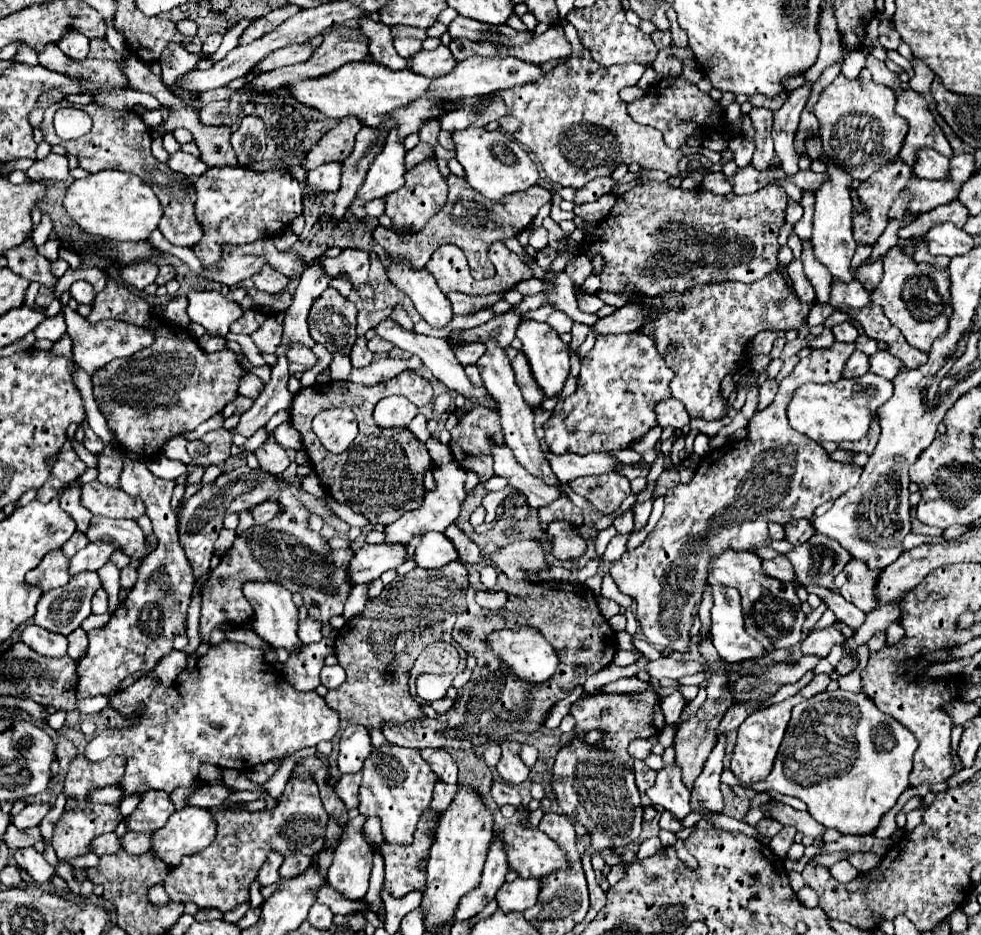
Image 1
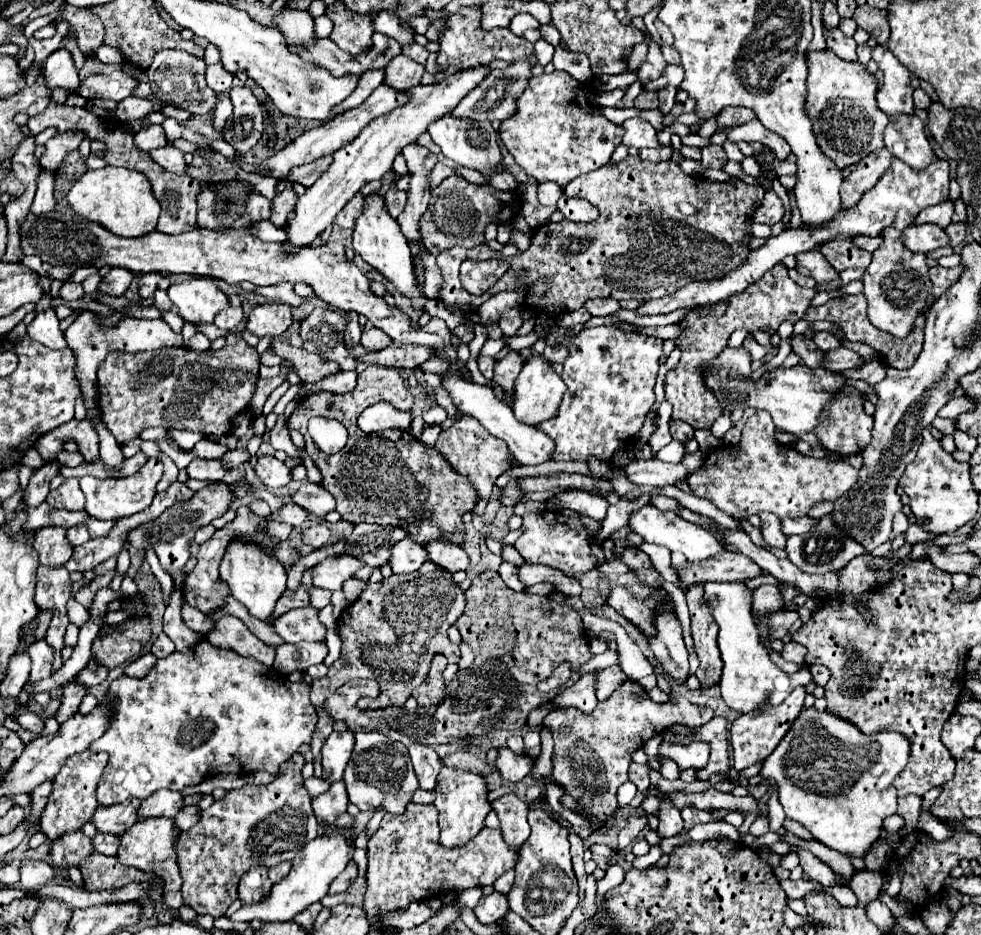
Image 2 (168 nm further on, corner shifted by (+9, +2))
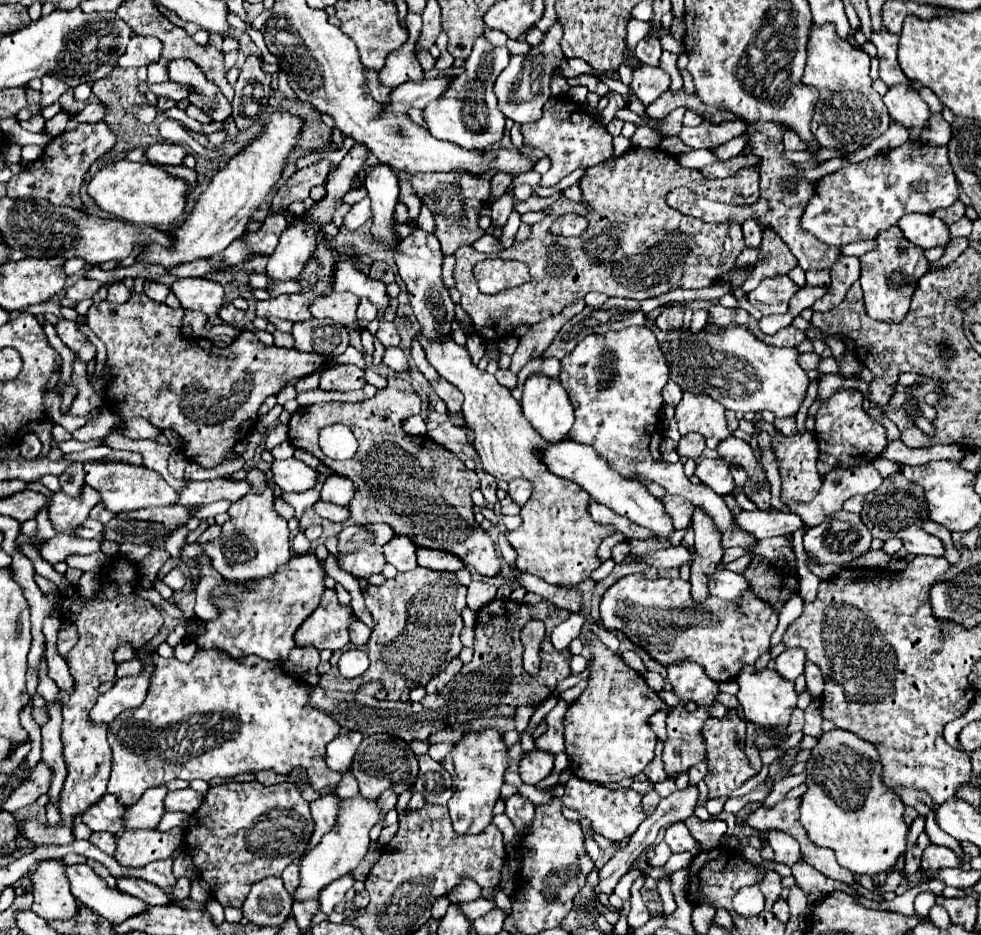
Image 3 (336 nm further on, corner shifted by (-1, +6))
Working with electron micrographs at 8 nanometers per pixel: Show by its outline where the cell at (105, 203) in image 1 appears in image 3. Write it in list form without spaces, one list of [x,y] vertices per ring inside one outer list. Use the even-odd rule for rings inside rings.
[[[116,161],[102,167],[88,183],[88,195],[94,203],[128,223],[150,225],[150,227],[170,227],[184,213],[186,185],[182,179],[170,177],[166,171],[152,163],[132,163],[132,161]]]

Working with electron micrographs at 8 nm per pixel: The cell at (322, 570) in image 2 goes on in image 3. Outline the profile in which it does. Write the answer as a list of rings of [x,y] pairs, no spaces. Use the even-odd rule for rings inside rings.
[[[306,553],[292,557],[290,563],[282,567],[278,575],[274,575],[274,579],[258,579],[258,583],[226,581],[226,587],[216,589],[214,593],[214,601],[222,615],[208,625],[200,619],[194,619],[188,625],[188,635],[198,643],[198,647],[218,647],[234,659],[254,653],[266,661],[284,663],[290,649],[296,645],[294,631],[320,605],[320,599],[326,591],[324,579],[326,569],[320,559],[314,553]]]

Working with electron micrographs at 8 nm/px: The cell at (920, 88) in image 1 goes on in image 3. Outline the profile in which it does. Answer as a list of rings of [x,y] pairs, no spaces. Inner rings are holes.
[[[942,113],[930,117],[930,127],[926,135],[922,135],[922,141],[928,145],[946,145],[950,141],[950,123],[942,117]]]

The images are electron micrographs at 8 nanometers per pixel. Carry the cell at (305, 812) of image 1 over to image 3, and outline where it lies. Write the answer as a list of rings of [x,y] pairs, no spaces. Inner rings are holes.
[[[226,781],[208,789],[206,801],[190,817],[186,843],[200,877],[214,891],[214,899],[224,907],[240,907],[252,881],[280,875],[288,863],[306,853],[312,831],[310,803],[296,785],[278,783],[266,787],[258,781]]]

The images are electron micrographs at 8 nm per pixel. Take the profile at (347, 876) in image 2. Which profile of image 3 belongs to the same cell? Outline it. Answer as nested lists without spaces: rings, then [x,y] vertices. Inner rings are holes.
[[[344,875],[342,879],[336,879],[334,883],[330,883],[330,887],[322,889],[322,895],[318,897],[320,901],[320,911],[324,911],[326,915],[330,915],[334,911],[334,907],[344,901],[346,891],[354,885],[354,877],[352,875]]]

